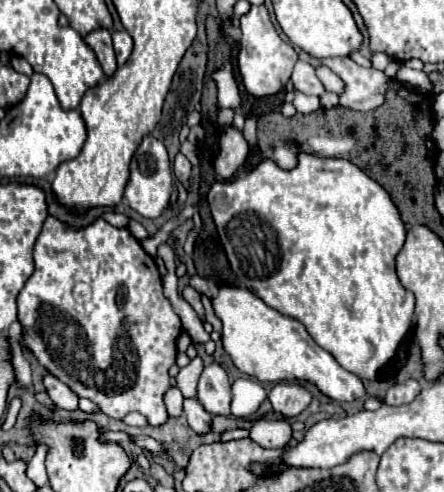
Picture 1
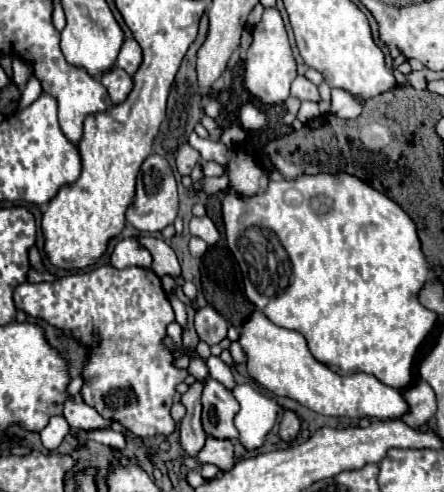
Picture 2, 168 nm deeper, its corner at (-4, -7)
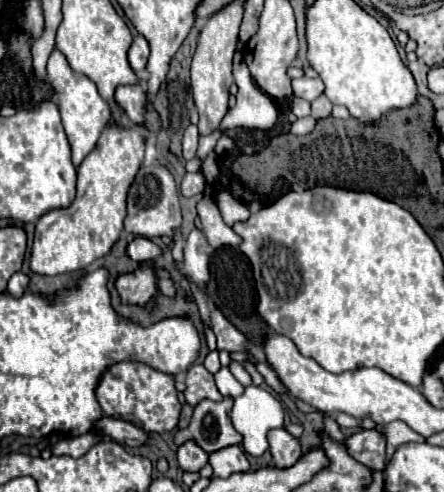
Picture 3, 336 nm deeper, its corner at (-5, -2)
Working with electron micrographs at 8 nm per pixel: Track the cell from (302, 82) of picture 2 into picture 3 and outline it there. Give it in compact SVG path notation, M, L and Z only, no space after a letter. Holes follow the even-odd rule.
M300 77L292 81L292 91L296 97L306 99L306 101L314 101L318 95L324 93L324 83L320 79L308 79L308 77Z

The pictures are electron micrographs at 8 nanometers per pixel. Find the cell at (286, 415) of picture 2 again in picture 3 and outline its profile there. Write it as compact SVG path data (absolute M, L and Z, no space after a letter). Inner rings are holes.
M272 429L268 433L272 465L278 469L292 467L300 459L300 443L286 429Z

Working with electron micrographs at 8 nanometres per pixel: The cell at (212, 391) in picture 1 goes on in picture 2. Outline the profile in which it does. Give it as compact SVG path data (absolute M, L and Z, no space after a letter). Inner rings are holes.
M207 380L203 388L203 428L215 438L237 438L237 428L233 426L233 416L237 414L237 400L233 400L231 390L227 390L217 380Z

